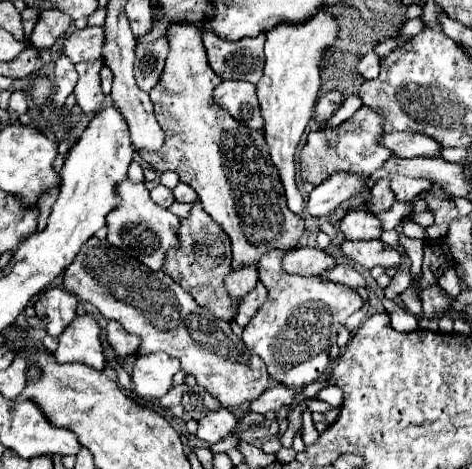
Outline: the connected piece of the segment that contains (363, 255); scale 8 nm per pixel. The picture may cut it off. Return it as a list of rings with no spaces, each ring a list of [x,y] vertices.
[[[379,239],[373,241],[343,241],[341,249],[347,257],[361,263],[363,267],[371,269],[375,265],[381,265],[385,269],[399,265],[399,253],[395,249],[385,249]]]

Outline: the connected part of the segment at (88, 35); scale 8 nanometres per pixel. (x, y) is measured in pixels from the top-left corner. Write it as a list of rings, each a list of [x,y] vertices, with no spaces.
[[[85,27],[81,31],[73,31],[63,41],[63,53],[73,61],[97,61],[103,59],[101,43],[105,43],[103,27]]]

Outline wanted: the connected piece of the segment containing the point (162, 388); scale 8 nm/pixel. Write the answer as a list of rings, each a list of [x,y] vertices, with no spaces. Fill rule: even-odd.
[[[167,353],[139,355],[131,373],[135,393],[147,399],[159,399],[173,385],[173,375],[179,369],[179,359]]]

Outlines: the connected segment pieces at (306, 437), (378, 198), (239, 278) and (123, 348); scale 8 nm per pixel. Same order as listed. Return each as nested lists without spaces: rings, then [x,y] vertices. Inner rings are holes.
[[[306,409],[302,413],[302,439],[306,446],[313,444],[319,437],[320,433],[315,429],[312,419],[312,412]]]
[[[381,179],[373,189],[371,189],[371,199],[369,203],[365,203],[365,207],[377,215],[381,211],[387,211],[391,209],[391,205],[395,203],[395,197],[393,197],[393,191],[389,189],[389,183],[385,183],[385,179]]]
[[[253,263],[253,267],[241,267],[237,271],[231,271],[231,275],[225,277],[225,287],[229,289],[229,295],[235,299],[235,303],[239,303],[241,297],[257,285],[257,281],[257,263]]]
[[[117,321],[107,323],[107,341],[117,357],[137,353],[137,347],[141,345],[141,339],[137,339],[137,335],[129,335]]]

